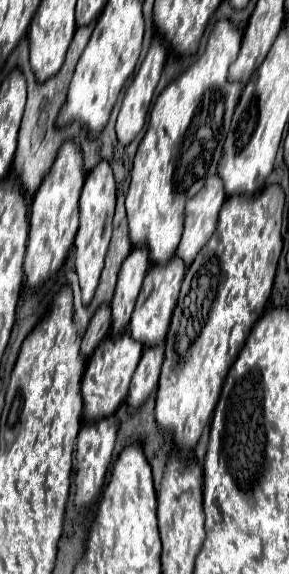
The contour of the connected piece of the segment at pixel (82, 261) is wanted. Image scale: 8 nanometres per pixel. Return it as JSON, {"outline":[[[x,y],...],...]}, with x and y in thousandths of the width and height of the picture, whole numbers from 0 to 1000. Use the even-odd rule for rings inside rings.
{"outline":[[[356,277],[315,301],[301,301],[301,312],[280,333],[280,350],[273,350],[280,392],[273,392],[266,416],[260,416],[260,469],[273,479],[294,531],[315,528],[322,510],[343,493],[343,479],[356,472],[356,455],[363,455],[363,441],[377,430],[377,416],[384,416],[384,382],[398,371],[398,354],[405,354],[398,308],[391,308],[377,280]]]}

